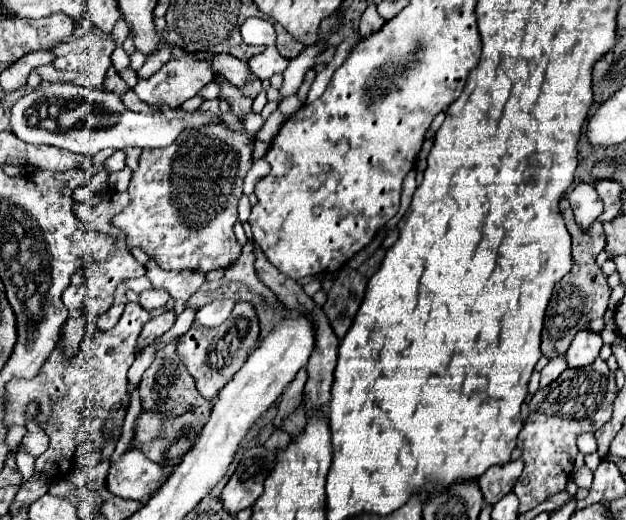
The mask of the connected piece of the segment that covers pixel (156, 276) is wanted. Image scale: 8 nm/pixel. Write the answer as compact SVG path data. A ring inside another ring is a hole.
M149 257L149 261L145 263L147 277L153 283L153 287L165 287L171 293L171 297L175 299L173 311L179 315L185 309L187 297L191 297L193 291L197 291L203 285L205 277L195 275L193 271L165 271L155 263L157 261L153 257Z

